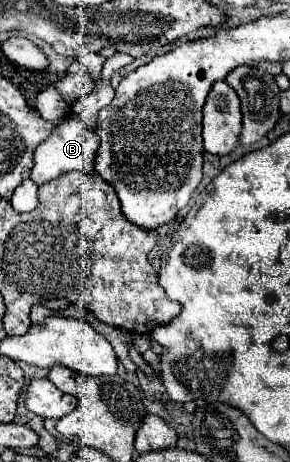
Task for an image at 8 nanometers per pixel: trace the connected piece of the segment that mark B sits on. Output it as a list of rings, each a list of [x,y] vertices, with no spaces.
[[[68,114],[66,120],[62,120],[54,130],[52,134],[40,142],[34,150],[34,166],[32,166],[32,174],[30,178],[36,182],[36,184],[44,184],[48,180],[54,180],[62,174],[68,174],[68,172],[94,172],[94,156],[96,156],[96,150],[100,146],[100,138],[94,130],[90,130],[88,126],[84,126],[76,116]]]

